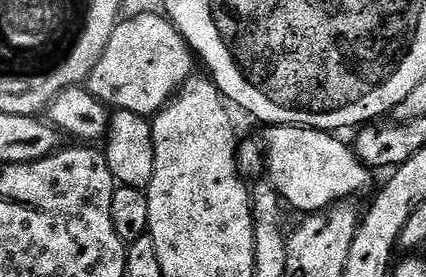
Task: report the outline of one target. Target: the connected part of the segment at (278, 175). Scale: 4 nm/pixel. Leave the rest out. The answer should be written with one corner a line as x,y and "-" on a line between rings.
270,126
267,129
266,142
264,141
264,170
268,175
268,181
274,185
274,191
277,192
279,198
282,199
283,203
287,207
290,206
294,210
302,210
303,215
315,214
317,210
326,210
332,205
339,202
344,202
353,199
353,194
362,194
370,186
370,177
372,177
372,171
370,167
365,166
358,157
355,156
353,149
349,145
346,146
341,142
341,137
335,136
331,131
328,130
314,130
311,126

